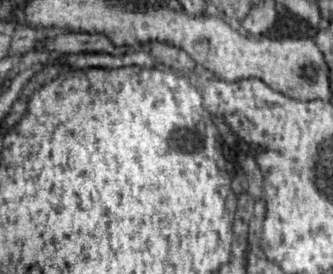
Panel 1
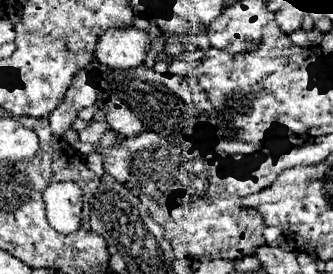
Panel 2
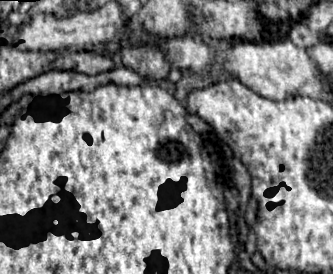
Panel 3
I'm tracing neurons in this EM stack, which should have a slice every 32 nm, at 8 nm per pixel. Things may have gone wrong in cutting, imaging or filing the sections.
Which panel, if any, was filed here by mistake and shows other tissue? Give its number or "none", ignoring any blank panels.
2

